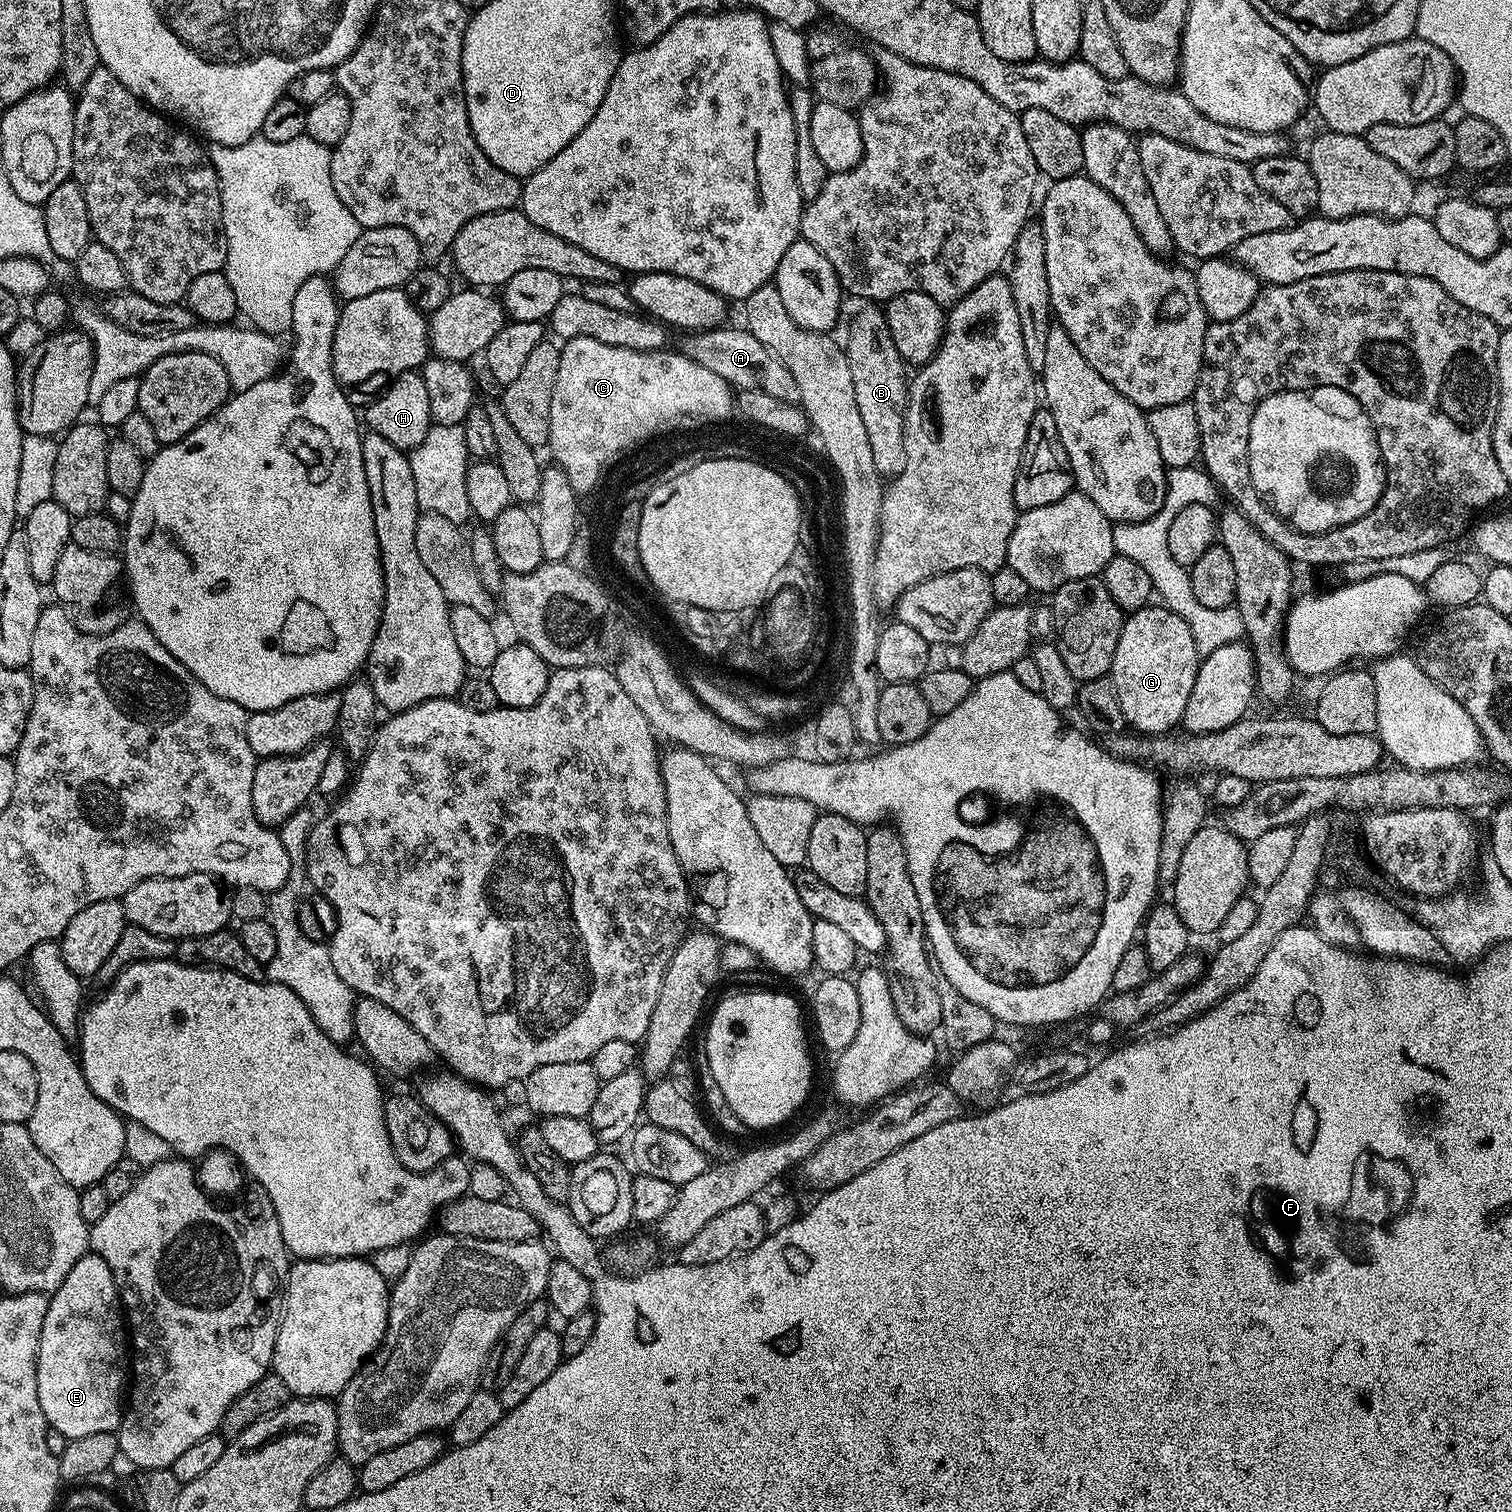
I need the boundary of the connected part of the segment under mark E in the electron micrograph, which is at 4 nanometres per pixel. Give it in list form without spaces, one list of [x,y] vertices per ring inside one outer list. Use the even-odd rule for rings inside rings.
[[[98,1255],[78,1258],[78,1262],[74,1262],[74,1270],[66,1274],[66,1282],[62,1282],[62,1286],[58,1286],[58,1290],[49,1297],[42,1338],[39,1339],[36,1381],[39,1405],[42,1406],[42,1414],[48,1419],[48,1426],[59,1430],[68,1441],[82,1438],[85,1434],[116,1432],[120,1421],[124,1419],[122,1401],[126,1396],[129,1376],[130,1348],[126,1343],[126,1320],[122,1315],[114,1274]]]

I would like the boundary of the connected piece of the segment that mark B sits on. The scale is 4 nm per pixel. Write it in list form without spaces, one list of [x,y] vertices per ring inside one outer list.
[[[864,306],[864,309],[852,320],[848,328],[848,341],[842,347],[850,362],[850,378],[854,378],[854,402],[858,402],[858,414],[862,414],[862,423],[866,426],[866,435],[870,437],[870,451],[874,453],[874,466],[882,478],[895,478],[906,466],[906,446],[904,445],[904,411],[908,408],[909,377],[904,377],[906,365],[890,338],[890,326],[880,306]]]

